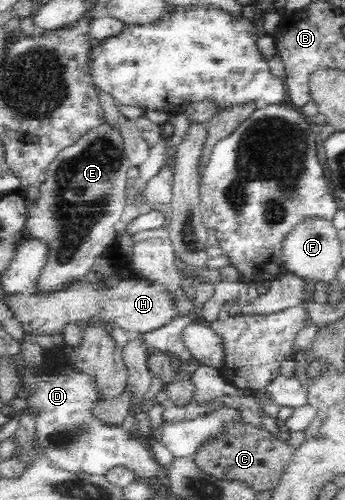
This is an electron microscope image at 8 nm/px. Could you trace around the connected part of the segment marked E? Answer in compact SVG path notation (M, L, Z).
M108 122L87 130L75 144L61 150L56 160L51 162L45 182L38 188L40 191L37 202L31 202L27 198L28 218L24 226L24 237L37 239L47 247L45 264L39 270L36 286L31 290L33 295L46 297L69 288L75 281L84 281L90 268L95 264L95 259L105 253L110 245L117 243L115 224L121 221L127 205L127 172L132 168L124 144L123 135Z

